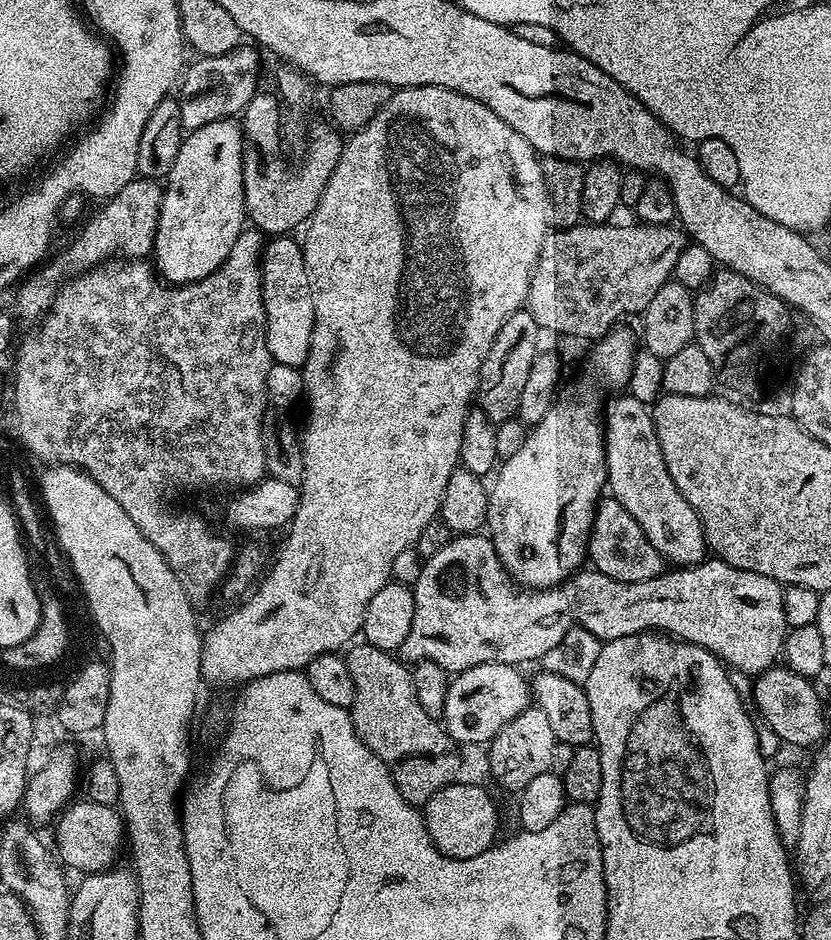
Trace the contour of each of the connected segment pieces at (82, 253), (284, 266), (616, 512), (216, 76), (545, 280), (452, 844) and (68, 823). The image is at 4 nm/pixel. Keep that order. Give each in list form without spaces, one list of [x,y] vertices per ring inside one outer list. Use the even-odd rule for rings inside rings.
[[[143,178],[132,180],[126,186],[122,186],[118,194],[107,197],[103,201],[104,209],[89,218],[88,225],[73,238],[72,245],[61,254],[60,260],[54,261],[49,268],[41,267],[32,274],[37,276],[29,275],[19,285],[21,288],[16,296],[15,315],[21,321],[39,321],[48,315],[52,301],[56,299],[58,285],[65,277],[71,278],[81,272],[87,272],[89,268],[95,268],[97,264],[103,264],[113,258],[147,257],[156,247],[156,231],[163,197],[163,187],[157,181]]]
[[[291,235],[273,236],[265,243],[262,253],[264,269],[264,313],[266,314],[266,346],[275,363],[303,369],[310,354],[314,334],[314,293],[308,267],[304,265],[304,250],[299,239]]]
[[[611,498],[601,499],[596,505],[596,517],[592,523],[592,533],[588,535],[587,559],[592,560],[591,567],[595,571],[606,574],[618,582],[642,582],[665,571],[666,561],[654,546],[642,534],[642,526],[617,500]]]
[[[241,46],[226,54],[201,56],[193,59],[193,64],[191,61],[187,65],[178,84],[180,113],[185,130],[206,126],[206,122],[230,120],[243,113],[244,107],[258,94],[259,88],[256,87],[260,84],[261,53],[252,48]]]
[[[579,222],[572,227],[561,227],[559,230],[549,231],[544,238],[544,245],[540,251],[540,256],[536,259],[536,268],[532,272],[530,286],[528,287],[528,299],[526,301],[526,311],[534,318],[534,322],[545,333],[561,332],[564,336],[577,336],[580,340],[588,340],[587,342],[595,342],[601,336],[612,331],[614,325],[623,318],[627,312],[643,313],[645,306],[650,302],[650,298],[654,298],[654,294],[658,294],[658,290],[663,284],[673,279],[676,263],[678,262],[678,254],[682,254],[682,250],[687,248],[690,240],[687,235],[679,227],[672,224],[641,224],[639,222],[631,222],[632,224],[616,224],[617,222],[609,222],[606,224],[590,224],[587,222]]]
[[[453,782],[438,790],[434,798],[422,806],[422,815],[434,846],[443,856],[469,860],[497,843],[496,827],[500,824],[500,816],[491,794],[482,785],[460,783]]]
[[[87,798],[80,799],[69,804],[55,821],[55,851],[68,868],[77,868],[80,874],[109,871],[117,863],[115,860],[120,856],[120,847],[126,844],[126,829],[121,813],[110,805],[99,805]]]

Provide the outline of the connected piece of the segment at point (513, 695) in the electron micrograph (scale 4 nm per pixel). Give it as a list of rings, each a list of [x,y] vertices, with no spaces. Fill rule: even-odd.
[[[482,662],[482,666],[470,666],[470,670],[455,673],[448,682],[442,717],[448,739],[455,740],[460,746],[464,746],[464,744],[487,745],[498,734],[498,730],[502,730],[502,726],[506,726],[506,722],[514,722],[514,718],[518,718],[518,714],[533,707],[532,689],[526,676],[524,680],[524,676],[520,672],[523,671],[514,664]]]

